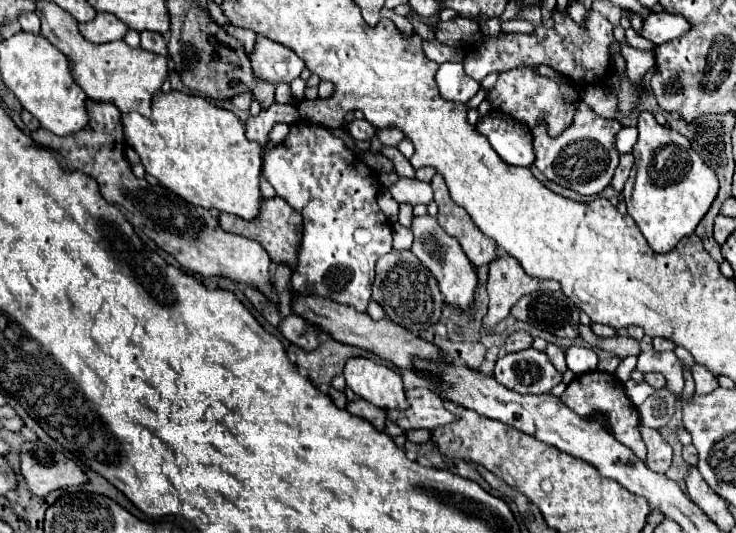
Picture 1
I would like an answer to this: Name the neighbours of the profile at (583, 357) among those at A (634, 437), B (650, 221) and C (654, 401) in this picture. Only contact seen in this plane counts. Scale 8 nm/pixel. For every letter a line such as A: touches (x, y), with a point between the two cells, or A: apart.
A: touches (585, 372)
B: apart
C: apart

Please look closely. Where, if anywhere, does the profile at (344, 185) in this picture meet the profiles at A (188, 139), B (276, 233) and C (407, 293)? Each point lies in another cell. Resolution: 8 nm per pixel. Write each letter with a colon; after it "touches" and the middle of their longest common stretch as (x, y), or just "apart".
A: touches (262, 164)
B: touches (302, 228)
C: touches (374, 272)

